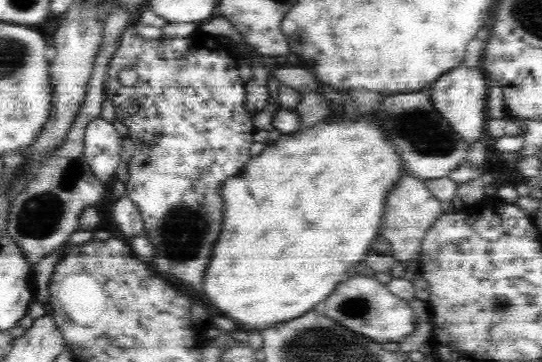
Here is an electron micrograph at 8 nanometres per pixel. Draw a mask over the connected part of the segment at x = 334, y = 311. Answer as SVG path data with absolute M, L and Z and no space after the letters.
M370 272L347 276L346 280L337 284L321 306L327 306L327 310L320 310L326 317L378 343L399 343L417 328L419 320L408 301L395 296L385 283L378 281Z

